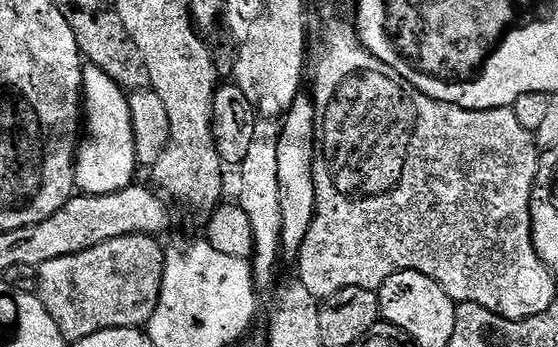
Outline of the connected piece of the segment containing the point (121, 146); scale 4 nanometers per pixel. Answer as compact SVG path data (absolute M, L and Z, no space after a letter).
M91 65L84 69L82 115L86 122L76 152L76 187L86 195L105 195L133 186L138 164L128 95L105 71Z

